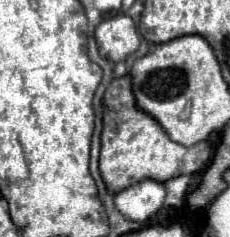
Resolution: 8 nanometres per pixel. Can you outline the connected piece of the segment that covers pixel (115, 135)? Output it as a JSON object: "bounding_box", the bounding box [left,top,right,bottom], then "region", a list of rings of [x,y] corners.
{"bounding_box":[100,78,212,194],"region":[[[116,78],[104,92],[102,98],[104,118],[102,118],[102,148],[100,148],[100,174],[110,194],[118,194],[122,188],[136,184],[138,180],[150,178],[158,182],[166,182],[170,178],[182,174],[202,172],[212,158],[212,150],[208,152],[206,142],[198,142],[190,148],[172,142],[160,124],[136,108],[130,78]]]}

